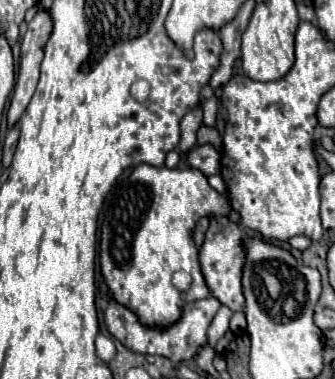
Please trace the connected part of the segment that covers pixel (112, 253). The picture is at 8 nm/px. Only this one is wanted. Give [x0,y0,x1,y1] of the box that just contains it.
[99,164,231,326]

